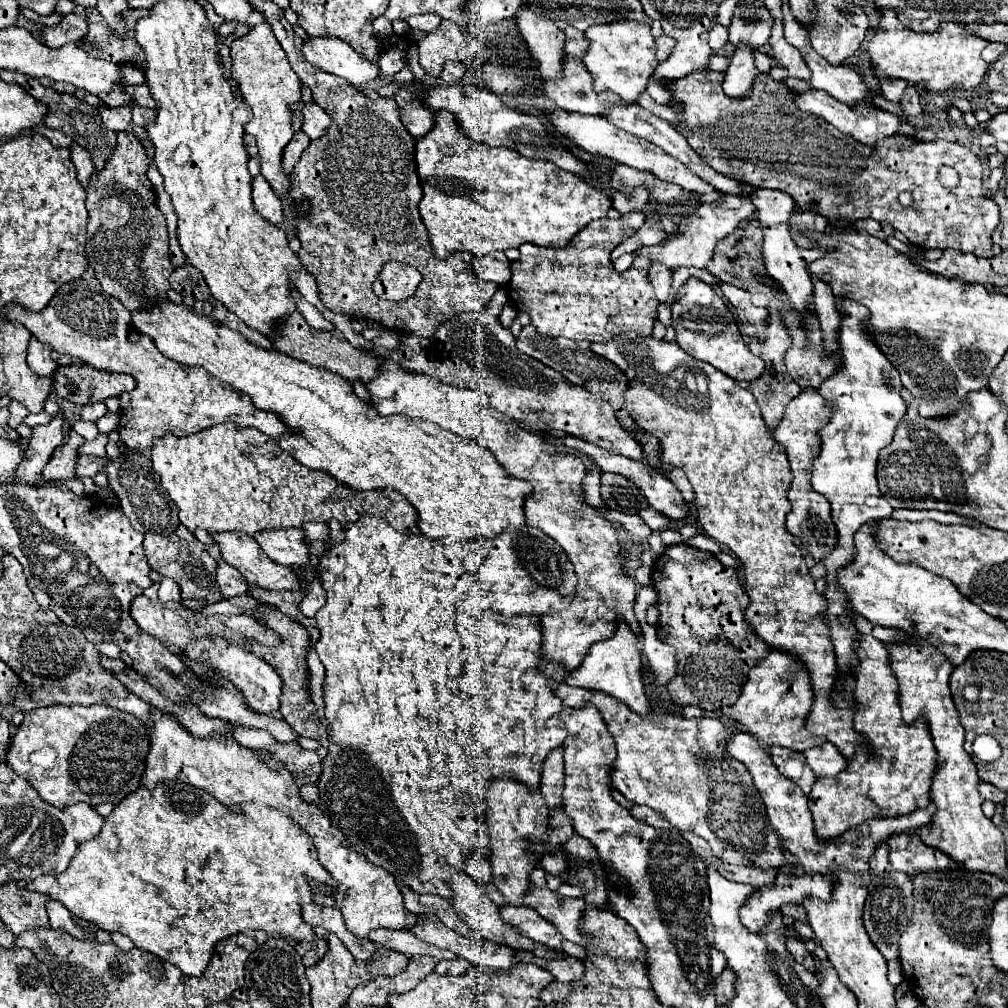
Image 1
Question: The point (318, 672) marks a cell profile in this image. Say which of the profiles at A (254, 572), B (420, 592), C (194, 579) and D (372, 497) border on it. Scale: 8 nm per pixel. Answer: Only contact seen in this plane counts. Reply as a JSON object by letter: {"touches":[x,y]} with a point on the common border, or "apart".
{"A":"apart","B":{"touches":[322,685]},"C":"apart","D":"apart"}

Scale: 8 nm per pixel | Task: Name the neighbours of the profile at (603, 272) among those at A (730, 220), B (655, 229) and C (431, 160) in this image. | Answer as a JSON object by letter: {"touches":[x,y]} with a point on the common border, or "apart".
{"A":{"touches":[645,257]},"B":{"touches":[625,239]},"C":{"touches":[567,243]}}

